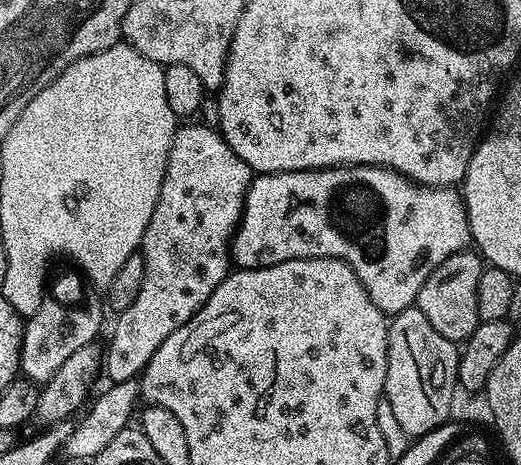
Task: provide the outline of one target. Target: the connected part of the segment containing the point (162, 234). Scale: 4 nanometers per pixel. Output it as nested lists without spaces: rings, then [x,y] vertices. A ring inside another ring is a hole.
[[[194,124],[179,125],[178,131],[174,134],[172,148],[168,152],[164,184],[160,186],[160,196],[156,202],[156,208],[152,212],[152,220],[148,220],[148,228],[142,237],[140,252],[144,256],[144,288],[140,292],[140,296],[136,296],[132,308],[128,308],[113,319],[115,321],[114,331],[110,334],[110,343],[105,343],[104,346],[104,374],[105,377],[106,374],[110,377],[109,381],[111,383],[138,378],[142,371],[146,369],[148,360],[152,360],[156,348],[160,348],[160,344],[164,344],[164,340],[168,340],[168,336],[172,336],[172,332],[176,332],[181,326],[188,324],[188,320],[192,320],[192,316],[196,316],[196,312],[200,312],[200,308],[206,303],[208,296],[212,296],[212,292],[216,292],[218,285],[226,279],[227,274],[231,273],[232,270],[230,244],[234,232],[242,220],[242,209],[246,203],[246,193],[252,181],[252,171],[248,164],[244,164],[244,160],[240,160],[240,156],[236,156],[236,152],[232,152],[232,148],[228,148],[228,144],[223,140],[221,133],[213,125],[210,125],[211,127],[190,125]]]

